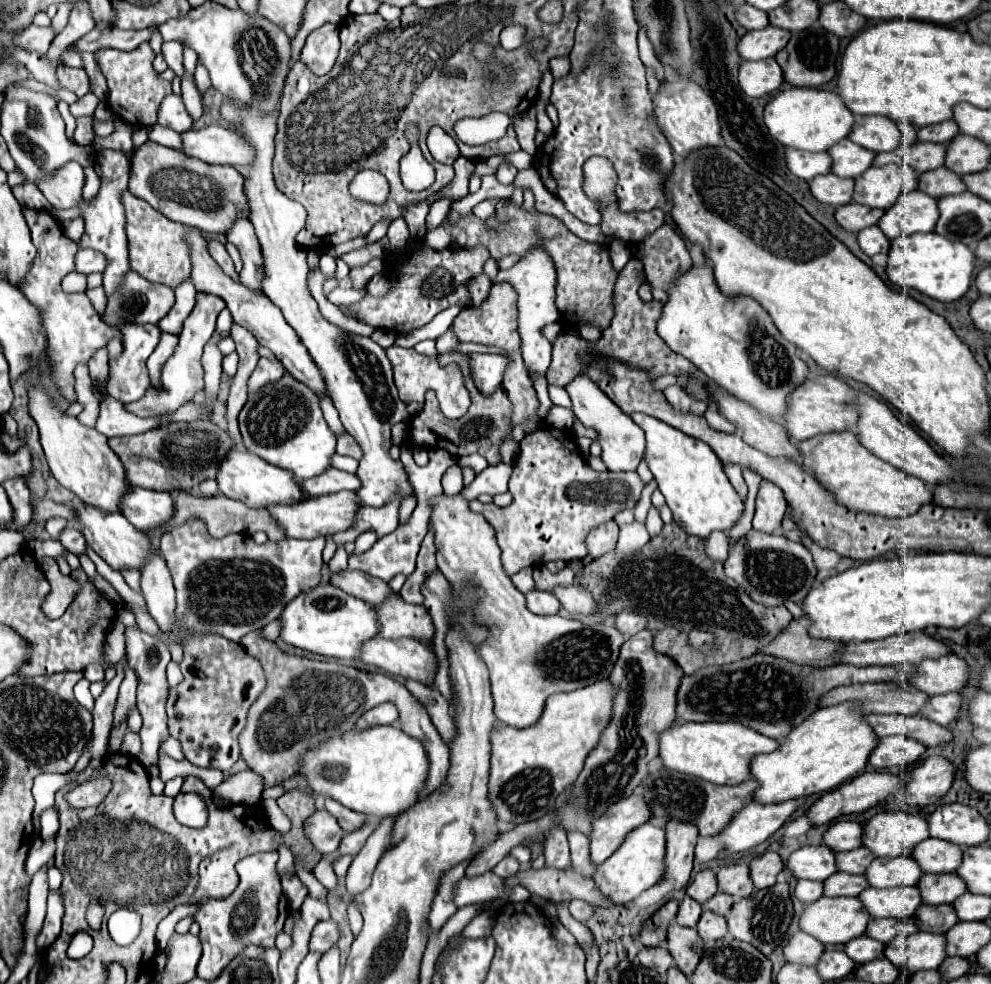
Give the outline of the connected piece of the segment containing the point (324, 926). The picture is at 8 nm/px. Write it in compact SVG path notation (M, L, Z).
M329 918L325 922L319 922L313 928L309 950L311 952L327 952L331 946L337 944L339 938L341 938L341 926L333 918Z

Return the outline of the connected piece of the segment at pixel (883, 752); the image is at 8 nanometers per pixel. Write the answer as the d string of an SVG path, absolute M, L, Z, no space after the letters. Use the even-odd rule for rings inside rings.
M885 736L879 746L873 750L869 764L873 768L893 768L893 766L911 766L915 764L927 746L911 740L907 736Z

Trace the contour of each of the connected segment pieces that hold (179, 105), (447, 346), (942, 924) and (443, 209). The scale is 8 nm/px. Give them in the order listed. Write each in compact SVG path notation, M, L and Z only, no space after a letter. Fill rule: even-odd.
M169 94L169 96L161 102L157 124L159 124L159 126L165 126L165 128L171 128L171 130L175 130L175 132L187 132L187 130L193 126L193 120L191 120L191 116L187 114L181 96Z
M447 330L447 332L437 340L437 350L439 350L439 352L451 352L457 344L459 344L459 342L457 342L455 334L453 334L451 330Z
M923 904L923 908L919 908L919 912L913 918L915 918L919 930L933 932L933 934L945 934L951 926L955 926L959 922L955 910L949 904L939 904L939 906ZM927 908L929 908L929 914L921 912Z
M439 200L439 202L435 202L435 204L429 208L429 214L427 214L427 230L435 230L435 228L445 220L451 202L453 202L453 200Z

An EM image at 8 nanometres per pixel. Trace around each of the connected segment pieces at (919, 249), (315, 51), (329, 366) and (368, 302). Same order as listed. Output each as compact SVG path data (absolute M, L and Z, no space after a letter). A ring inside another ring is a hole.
M937 232L929 234L915 234L915 236L899 236L891 240L889 246L889 260L887 260L887 278L901 286L904 291L919 290L921 294L939 300L939 302L953 302L959 300L971 284L973 274L973 260L975 254L963 242L953 242Z
M323 24L321 28L313 30L305 46L301 48L299 60L317 76L331 72L339 54L339 26L337 24Z
M227 100L221 106L221 116L239 126L237 130L251 140L255 146L255 164L251 166L251 176L247 178L245 192L251 204L251 222L255 226L255 234L261 242L261 250L265 256L265 280L263 292L269 300L283 312L287 324L297 332L301 342L311 352L315 364L319 366L327 388L331 392L333 404L339 410L341 422L347 432L357 440L363 450L363 458L359 460L357 476L361 480L361 502L367 506L385 506L395 498L415 498L415 492L407 480L407 472L403 472L403 464L389 456L391 448L391 422L403 422L407 406L399 400L397 388L393 384L393 370L385 350L375 344L371 338L345 334L335 324L327 322L317 302L307 290L305 270L307 266L307 250L297 244L295 236L305 226L305 208L299 202L283 196L273 180L271 160L273 160L273 138L277 132L277 114L263 114L257 108L241 108L239 104Z
M481 245L473 248L445 248L443 252L435 252L429 246L421 246L411 256L401 256L395 262L397 270L391 276L391 290L385 298L373 298L365 294L365 298L349 308L341 308L343 312L351 312L357 320L371 324L375 328L395 330L397 334L407 334L417 330L433 320L435 314L449 306L471 304L471 296L467 292L467 280L473 280L483 271L483 264L490 253Z

